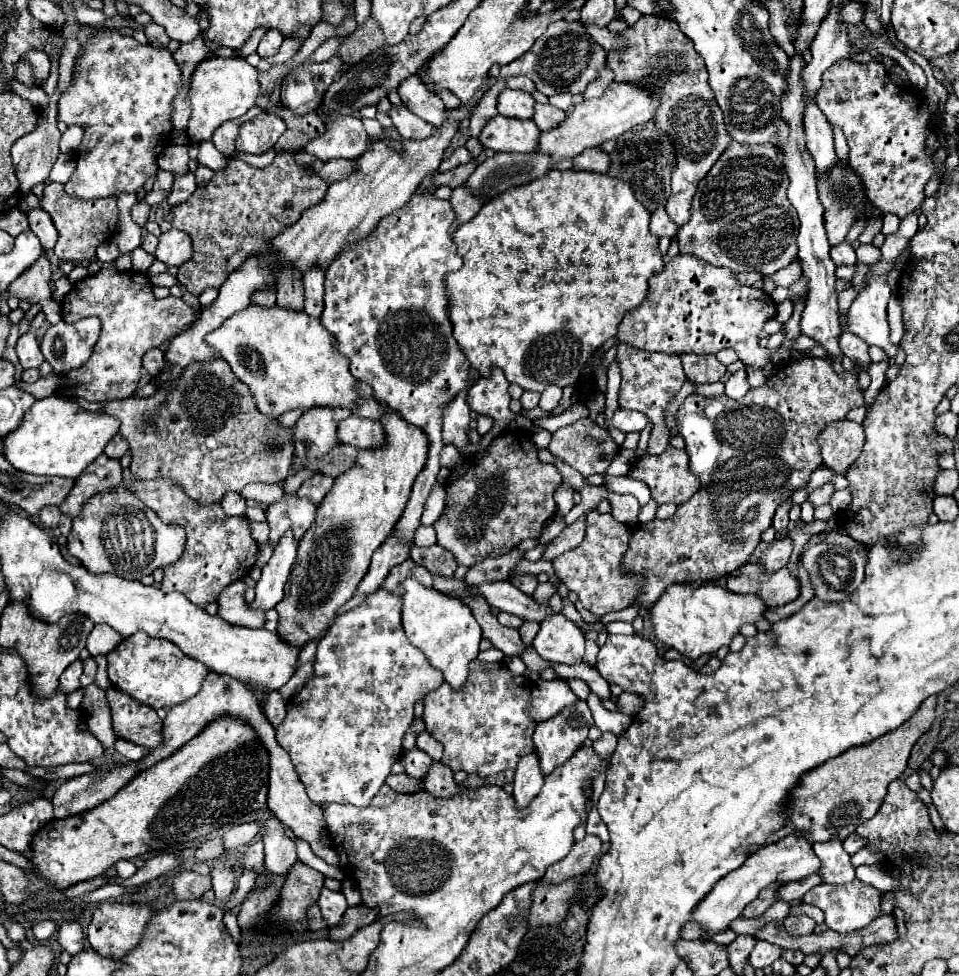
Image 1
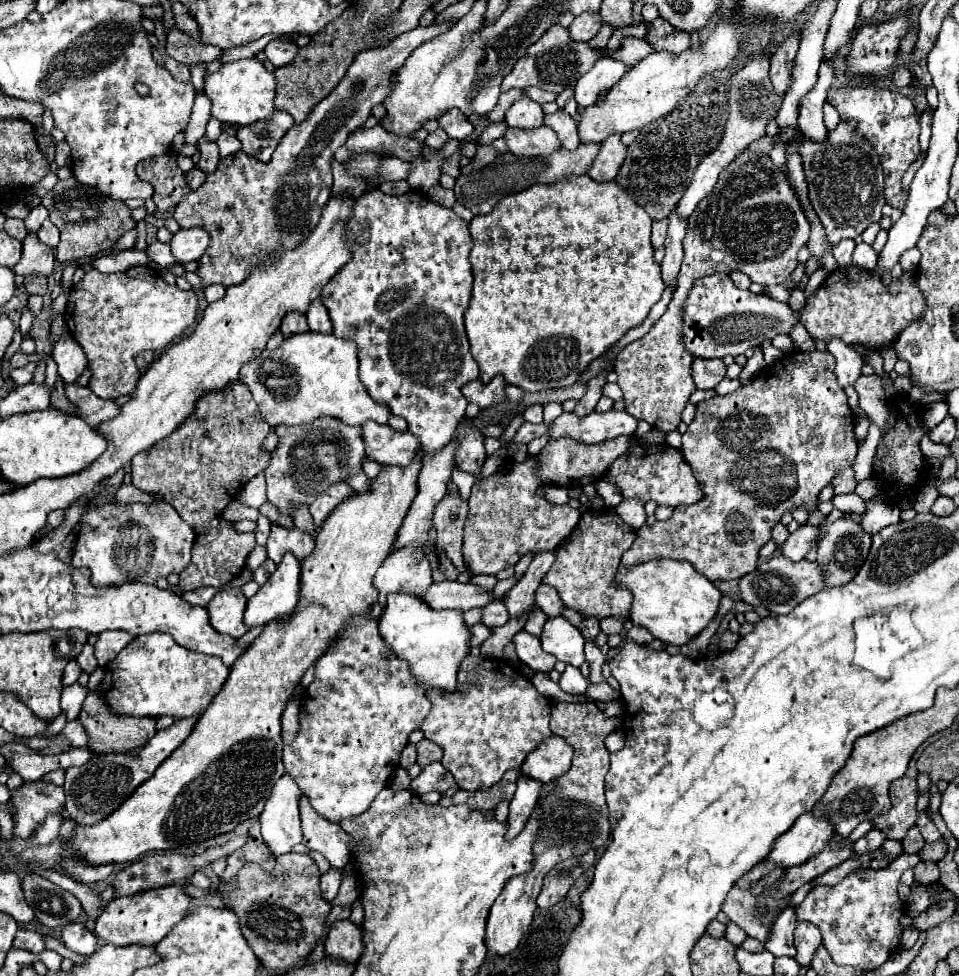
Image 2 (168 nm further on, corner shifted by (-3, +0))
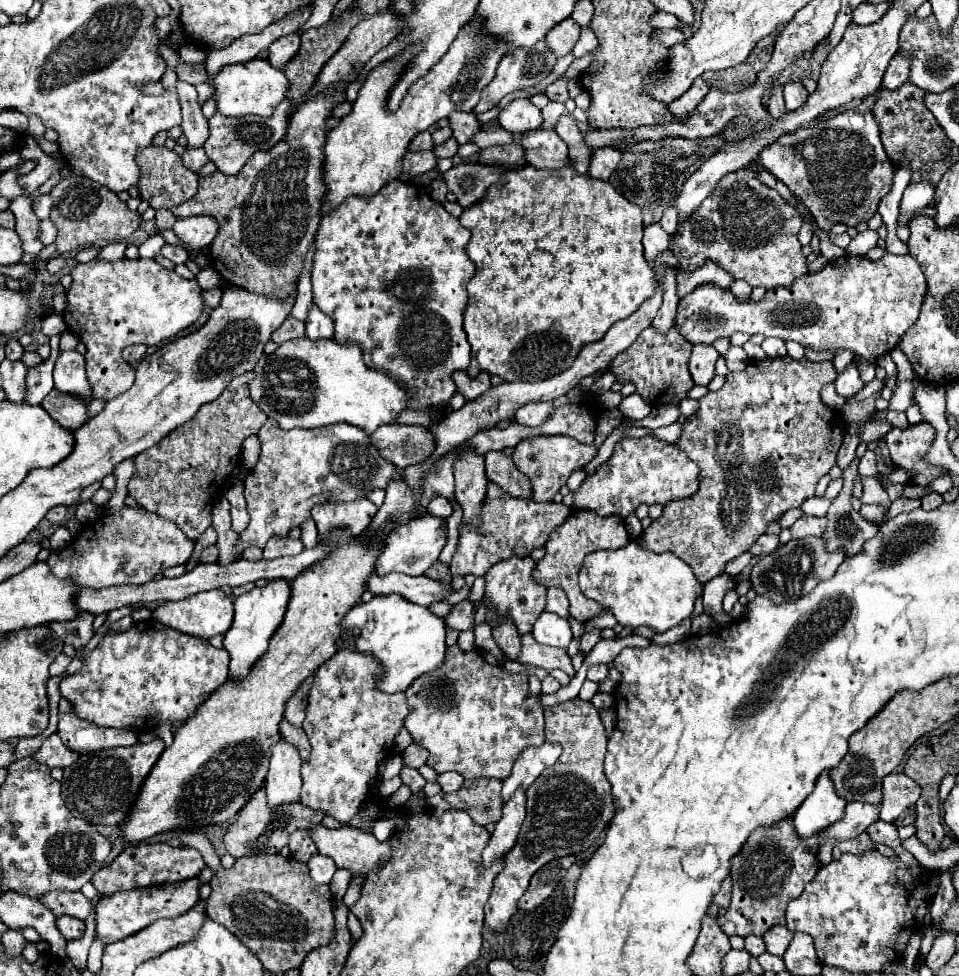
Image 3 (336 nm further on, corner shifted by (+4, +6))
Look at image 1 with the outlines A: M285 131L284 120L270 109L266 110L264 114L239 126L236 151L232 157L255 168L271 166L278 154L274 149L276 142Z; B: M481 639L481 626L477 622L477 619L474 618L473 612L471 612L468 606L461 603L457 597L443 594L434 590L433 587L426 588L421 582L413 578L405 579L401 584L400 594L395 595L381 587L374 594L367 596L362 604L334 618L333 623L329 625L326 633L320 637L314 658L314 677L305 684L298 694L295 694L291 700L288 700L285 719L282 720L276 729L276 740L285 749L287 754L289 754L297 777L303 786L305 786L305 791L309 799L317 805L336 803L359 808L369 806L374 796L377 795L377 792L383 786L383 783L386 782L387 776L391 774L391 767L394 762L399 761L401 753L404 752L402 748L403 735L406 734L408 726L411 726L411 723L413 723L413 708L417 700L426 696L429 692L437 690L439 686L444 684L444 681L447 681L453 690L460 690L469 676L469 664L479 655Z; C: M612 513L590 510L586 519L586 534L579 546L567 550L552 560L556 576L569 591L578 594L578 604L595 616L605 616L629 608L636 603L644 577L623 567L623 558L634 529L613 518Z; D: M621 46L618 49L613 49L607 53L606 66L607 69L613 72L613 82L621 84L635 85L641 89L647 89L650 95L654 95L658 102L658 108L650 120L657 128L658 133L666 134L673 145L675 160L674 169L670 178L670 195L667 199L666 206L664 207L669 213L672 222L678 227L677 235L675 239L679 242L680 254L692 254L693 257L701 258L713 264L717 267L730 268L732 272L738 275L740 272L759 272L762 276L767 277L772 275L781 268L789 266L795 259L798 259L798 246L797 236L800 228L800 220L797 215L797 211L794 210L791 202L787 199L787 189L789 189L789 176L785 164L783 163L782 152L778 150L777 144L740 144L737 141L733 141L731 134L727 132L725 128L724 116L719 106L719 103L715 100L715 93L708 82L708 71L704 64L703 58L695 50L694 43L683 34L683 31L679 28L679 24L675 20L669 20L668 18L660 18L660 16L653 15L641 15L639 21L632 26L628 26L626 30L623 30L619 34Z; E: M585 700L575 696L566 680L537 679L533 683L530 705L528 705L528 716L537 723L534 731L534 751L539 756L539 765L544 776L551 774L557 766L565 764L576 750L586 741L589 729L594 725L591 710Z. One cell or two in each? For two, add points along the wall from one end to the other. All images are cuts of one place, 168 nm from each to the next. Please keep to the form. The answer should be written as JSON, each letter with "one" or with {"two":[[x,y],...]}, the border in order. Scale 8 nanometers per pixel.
{"A":{"two":[[273,149],[262,153],[236,151]]},"B":{"two":[[400,592],[400,616],[404,634],[441,672],[444,680]]},"C":"one","D":{"two":[[734,141],[720,154],[698,182],[691,198],[688,219],[679,228]]},"E":{"two":[[578,700],[566,705],[549,719],[537,724]]}}

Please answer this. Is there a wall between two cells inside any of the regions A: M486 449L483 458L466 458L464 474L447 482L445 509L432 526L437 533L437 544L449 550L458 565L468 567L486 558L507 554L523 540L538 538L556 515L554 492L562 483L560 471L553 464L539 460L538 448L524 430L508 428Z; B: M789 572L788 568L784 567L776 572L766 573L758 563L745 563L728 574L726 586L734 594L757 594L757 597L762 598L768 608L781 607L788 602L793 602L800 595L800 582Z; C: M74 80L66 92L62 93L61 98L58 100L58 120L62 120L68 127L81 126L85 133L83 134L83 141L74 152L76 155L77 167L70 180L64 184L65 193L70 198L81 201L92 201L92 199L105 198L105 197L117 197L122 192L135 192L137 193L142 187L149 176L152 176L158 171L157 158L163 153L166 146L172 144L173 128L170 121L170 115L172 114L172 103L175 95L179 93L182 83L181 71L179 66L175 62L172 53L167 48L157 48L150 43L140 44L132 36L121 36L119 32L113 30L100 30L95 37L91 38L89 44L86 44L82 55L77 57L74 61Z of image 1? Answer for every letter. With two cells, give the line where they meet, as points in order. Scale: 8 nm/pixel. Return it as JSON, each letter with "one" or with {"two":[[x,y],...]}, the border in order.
{"A":"one","B":"one","C":"one"}

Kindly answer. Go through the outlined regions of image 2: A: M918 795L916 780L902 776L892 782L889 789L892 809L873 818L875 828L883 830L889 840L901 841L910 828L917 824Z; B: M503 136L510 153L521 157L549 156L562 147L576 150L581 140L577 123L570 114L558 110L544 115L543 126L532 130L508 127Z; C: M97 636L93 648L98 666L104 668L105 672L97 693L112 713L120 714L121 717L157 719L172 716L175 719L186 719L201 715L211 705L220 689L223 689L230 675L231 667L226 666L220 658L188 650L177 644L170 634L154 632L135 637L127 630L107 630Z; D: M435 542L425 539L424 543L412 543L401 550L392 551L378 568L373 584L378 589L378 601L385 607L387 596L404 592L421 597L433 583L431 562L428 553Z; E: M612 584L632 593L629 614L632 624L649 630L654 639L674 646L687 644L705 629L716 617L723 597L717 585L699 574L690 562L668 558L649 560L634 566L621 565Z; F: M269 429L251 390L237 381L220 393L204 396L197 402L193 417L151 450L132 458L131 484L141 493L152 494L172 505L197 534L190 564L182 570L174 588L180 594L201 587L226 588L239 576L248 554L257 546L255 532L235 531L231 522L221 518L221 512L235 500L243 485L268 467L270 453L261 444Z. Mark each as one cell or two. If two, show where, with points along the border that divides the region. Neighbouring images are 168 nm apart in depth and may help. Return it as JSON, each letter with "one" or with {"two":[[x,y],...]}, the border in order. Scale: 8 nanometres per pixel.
{"A":"one","B":{"two":[[543,125],[547,125],[557,135],[563,146]]},"C":{"two":[[135,637],[119,652],[103,667]]},"D":"one","E":"one","F":{"two":[[220,517],[216,517],[204,533],[197,535]]}}

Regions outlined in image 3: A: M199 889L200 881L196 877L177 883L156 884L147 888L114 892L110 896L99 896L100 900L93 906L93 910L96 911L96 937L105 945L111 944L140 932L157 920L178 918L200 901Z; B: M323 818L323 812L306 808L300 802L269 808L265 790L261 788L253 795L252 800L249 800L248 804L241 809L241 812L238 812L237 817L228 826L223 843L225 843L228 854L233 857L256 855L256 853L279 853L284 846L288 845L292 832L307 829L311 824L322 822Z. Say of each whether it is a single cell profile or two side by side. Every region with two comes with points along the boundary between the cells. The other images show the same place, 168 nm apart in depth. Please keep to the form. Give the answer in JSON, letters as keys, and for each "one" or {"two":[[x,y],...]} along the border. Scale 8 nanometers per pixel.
{"A":"one","B":"one"}

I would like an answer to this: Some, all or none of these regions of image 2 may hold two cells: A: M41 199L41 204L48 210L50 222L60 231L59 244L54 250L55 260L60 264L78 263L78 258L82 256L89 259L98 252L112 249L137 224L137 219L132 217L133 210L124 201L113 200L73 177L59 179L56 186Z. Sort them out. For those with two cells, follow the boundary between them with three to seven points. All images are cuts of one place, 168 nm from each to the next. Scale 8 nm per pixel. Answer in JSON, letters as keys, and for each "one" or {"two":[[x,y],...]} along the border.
{"A":"one"}

